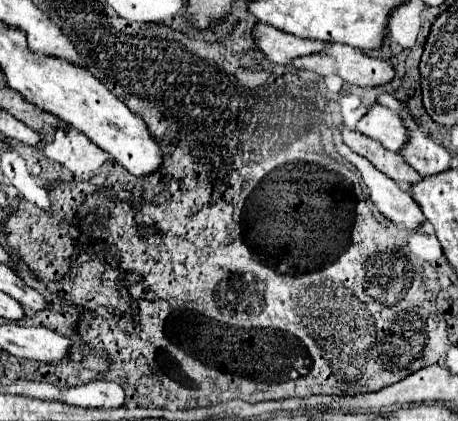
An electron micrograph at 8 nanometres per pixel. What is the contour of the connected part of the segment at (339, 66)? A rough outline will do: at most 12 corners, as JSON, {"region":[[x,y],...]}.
{"region":[[328,43],[322,55],[290,67],[340,75],[348,85],[380,87],[396,77],[390,61]]}

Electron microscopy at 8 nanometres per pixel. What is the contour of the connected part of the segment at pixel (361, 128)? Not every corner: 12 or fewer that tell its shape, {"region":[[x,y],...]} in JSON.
{"region":[[372,105],[356,131],[400,153],[408,143],[404,121]]}

